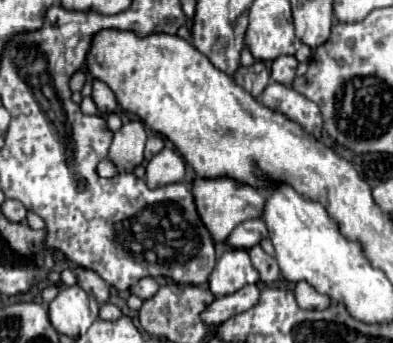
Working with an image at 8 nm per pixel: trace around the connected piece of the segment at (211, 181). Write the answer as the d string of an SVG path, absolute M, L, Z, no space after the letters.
M218 176L218 178L194 178L192 180L192 196L194 204L198 208L200 220L206 224L208 232L212 234L214 242L224 242L228 234L244 220L248 218L258 218L264 206L264 192L250 186L250 184L240 184L234 178L228 176Z

